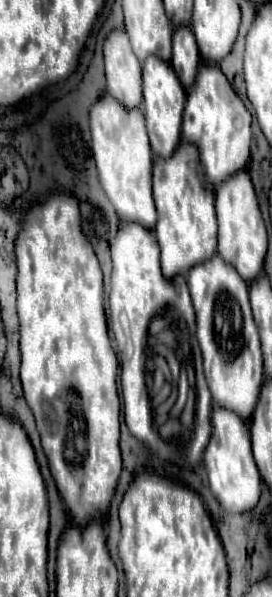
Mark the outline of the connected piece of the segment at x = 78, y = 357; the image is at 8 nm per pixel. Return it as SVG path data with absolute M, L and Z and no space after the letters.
M54 194L26 214L16 242L16 258L24 396L34 412L42 448L64 508L70 520L84 528L90 520L108 512L120 476L120 398L116 386L118 360L110 346L104 314L102 270L90 242L82 234L78 200L72 194Z

